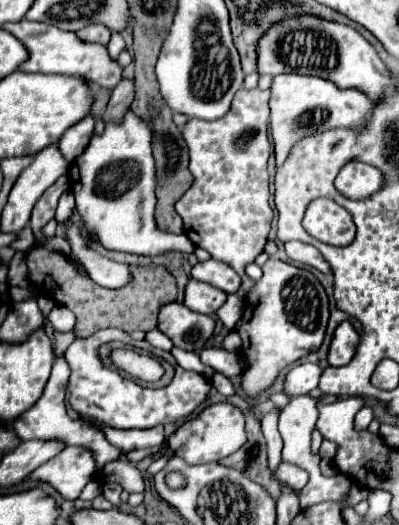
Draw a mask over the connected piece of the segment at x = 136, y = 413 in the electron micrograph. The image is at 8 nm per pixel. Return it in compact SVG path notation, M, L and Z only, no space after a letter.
M107 328L107 330L95 332L93 336L89 336L85 340L75 340L65 352L65 360L69 362L69 368L71 368L71 378L69 378L69 386L67 386L69 404L79 416L89 416L89 420L97 420L99 424L109 424L109 428L121 428L121 430L155 428L155 426L165 426L171 422L187 420L201 404L205 404L209 400L211 382L205 376L201 376L197 372L183 370L177 364L177 360L171 356L171 352L153 348L145 340L139 342L141 350L145 350L153 356L161 356L163 360L167 360L175 368L175 376L165 388L157 388L157 390L143 388L135 380L123 378L119 372L105 368L99 358L99 346L103 346L111 340L121 340L123 344L137 348L137 340L131 340L127 332L117 330L117 328Z

